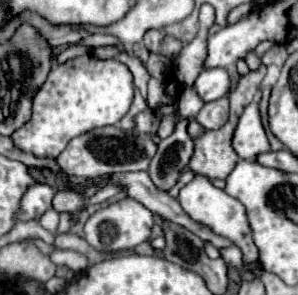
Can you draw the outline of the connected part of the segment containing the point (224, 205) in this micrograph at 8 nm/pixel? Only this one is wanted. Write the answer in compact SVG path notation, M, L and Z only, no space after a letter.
M194 176L186 186L180 188L180 194L178 194L178 202L180 206L184 208L184 212L196 220L196 222L202 222L206 224L208 228L212 228L216 234L220 236L226 236L230 238L244 254L244 260L246 262L254 262L258 260L258 248L252 240L252 232L250 232L250 224L248 224L248 218L246 218L246 208L232 196L228 196L224 190L216 188L210 178L206 176Z

